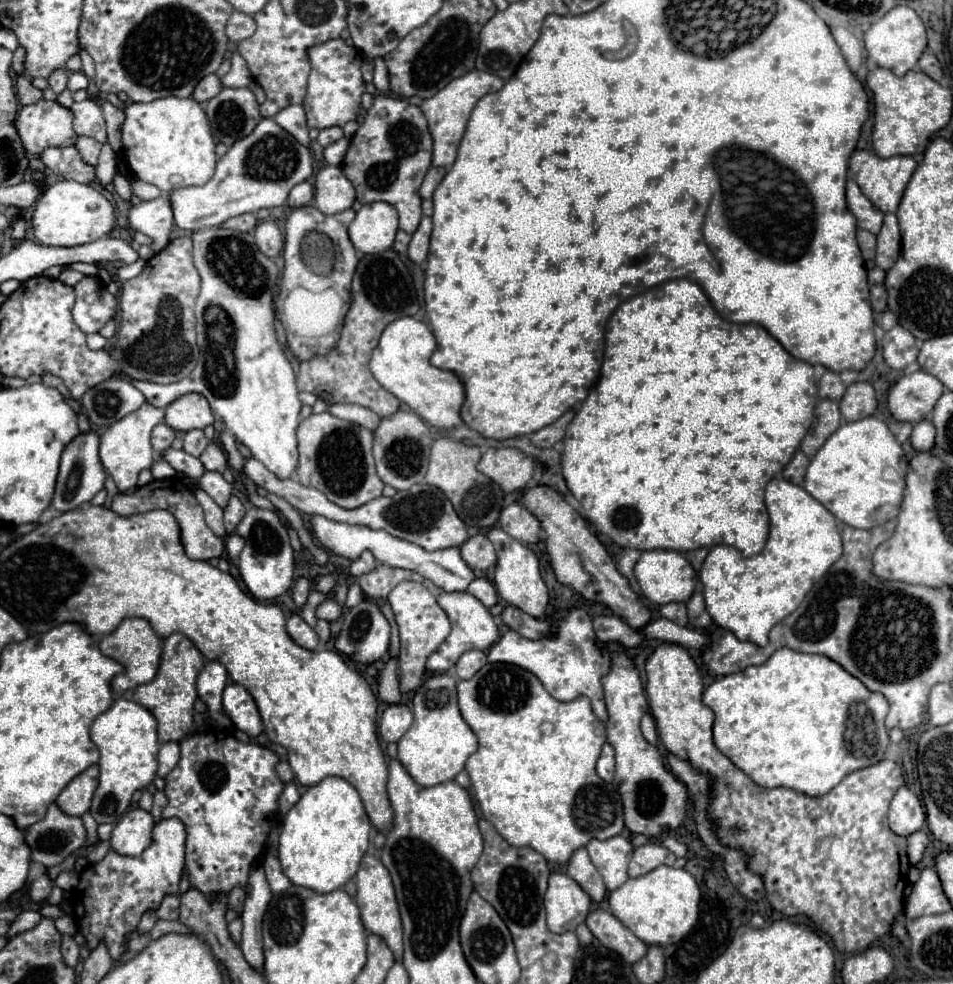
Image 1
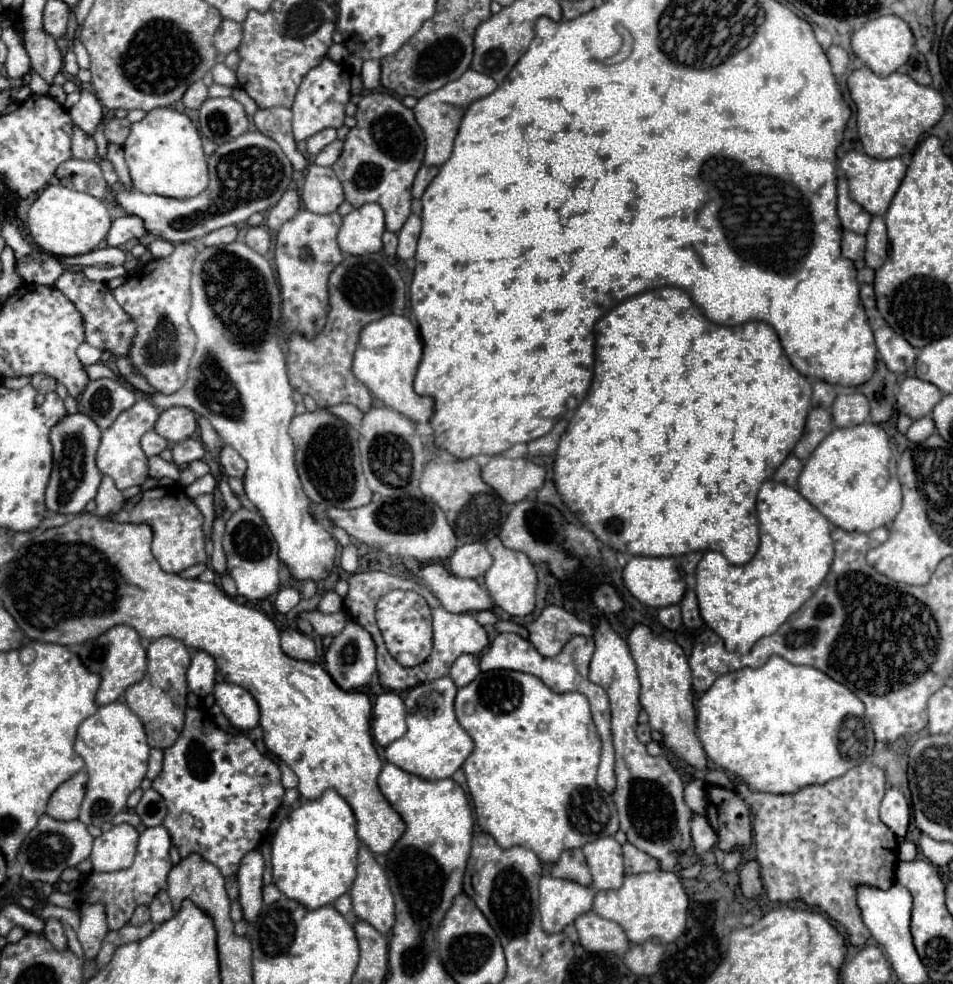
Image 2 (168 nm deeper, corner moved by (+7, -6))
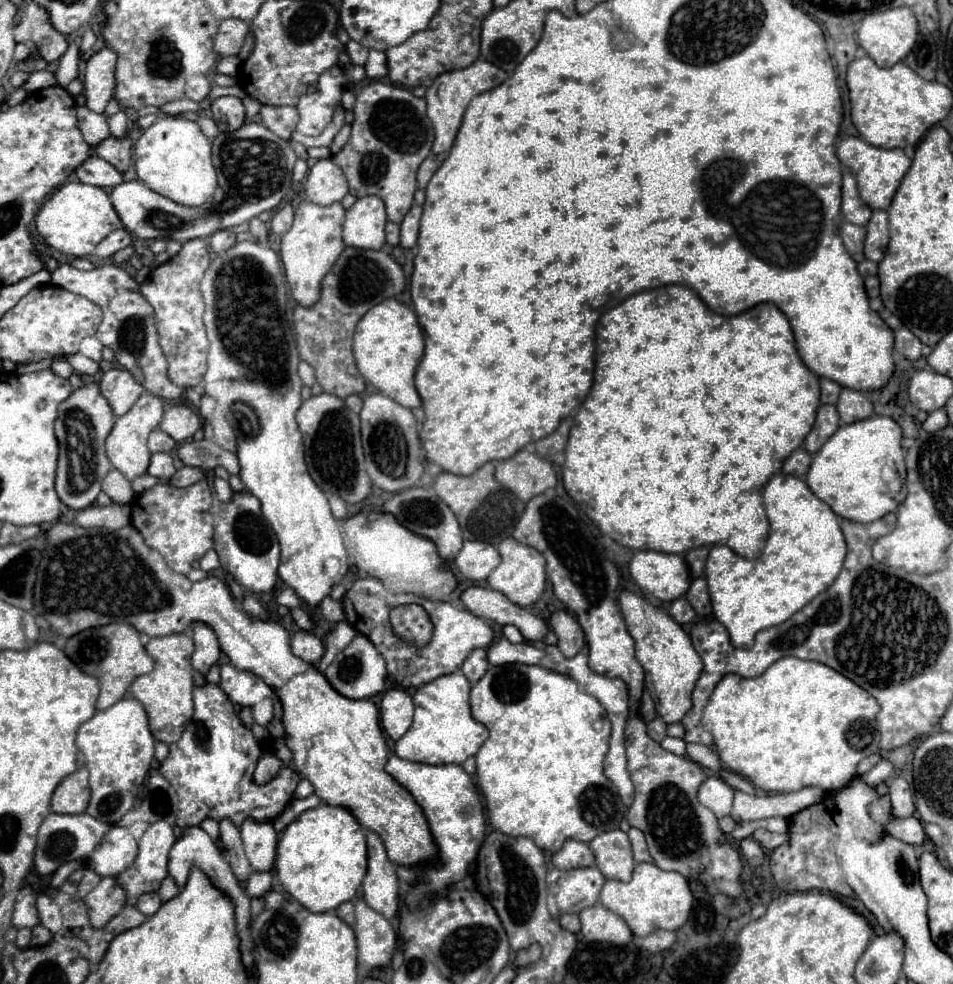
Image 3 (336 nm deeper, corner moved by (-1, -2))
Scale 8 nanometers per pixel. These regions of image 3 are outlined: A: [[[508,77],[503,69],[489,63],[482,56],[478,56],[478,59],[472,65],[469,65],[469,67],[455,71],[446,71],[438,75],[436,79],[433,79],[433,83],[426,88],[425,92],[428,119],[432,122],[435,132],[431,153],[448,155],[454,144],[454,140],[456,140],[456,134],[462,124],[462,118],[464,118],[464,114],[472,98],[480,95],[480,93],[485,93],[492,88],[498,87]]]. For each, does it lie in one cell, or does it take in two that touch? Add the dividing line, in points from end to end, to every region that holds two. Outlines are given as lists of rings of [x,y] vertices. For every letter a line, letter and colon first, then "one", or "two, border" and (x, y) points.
A: one

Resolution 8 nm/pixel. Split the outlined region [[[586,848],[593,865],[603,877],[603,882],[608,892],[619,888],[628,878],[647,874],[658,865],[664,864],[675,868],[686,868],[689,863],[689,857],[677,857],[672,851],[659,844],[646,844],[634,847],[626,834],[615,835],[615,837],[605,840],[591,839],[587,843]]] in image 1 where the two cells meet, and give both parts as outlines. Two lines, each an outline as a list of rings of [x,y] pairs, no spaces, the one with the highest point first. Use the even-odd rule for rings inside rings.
[[[626,834],[609,839],[591,839],[586,845],[588,855],[603,877],[608,892],[619,888],[630,876],[628,866],[634,850]]]
[[[659,844],[640,845],[640,847],[634,847],[628,866],[628,875],[630,878],[640,877],[663,864],[675,868],[686,868],[688,863],[689,857],[677,857],[672,851]]]

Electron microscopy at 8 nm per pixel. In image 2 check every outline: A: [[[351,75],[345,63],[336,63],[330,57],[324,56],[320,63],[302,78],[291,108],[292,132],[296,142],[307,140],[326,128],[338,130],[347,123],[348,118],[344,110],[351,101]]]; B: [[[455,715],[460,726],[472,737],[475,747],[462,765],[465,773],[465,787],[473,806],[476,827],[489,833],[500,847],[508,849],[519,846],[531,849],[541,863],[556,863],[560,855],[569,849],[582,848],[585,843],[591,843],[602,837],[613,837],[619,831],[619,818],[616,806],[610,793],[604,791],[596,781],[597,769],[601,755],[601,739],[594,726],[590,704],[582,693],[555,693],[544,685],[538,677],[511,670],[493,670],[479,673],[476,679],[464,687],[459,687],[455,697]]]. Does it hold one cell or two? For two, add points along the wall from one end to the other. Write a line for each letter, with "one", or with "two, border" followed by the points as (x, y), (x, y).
A: one
B: one

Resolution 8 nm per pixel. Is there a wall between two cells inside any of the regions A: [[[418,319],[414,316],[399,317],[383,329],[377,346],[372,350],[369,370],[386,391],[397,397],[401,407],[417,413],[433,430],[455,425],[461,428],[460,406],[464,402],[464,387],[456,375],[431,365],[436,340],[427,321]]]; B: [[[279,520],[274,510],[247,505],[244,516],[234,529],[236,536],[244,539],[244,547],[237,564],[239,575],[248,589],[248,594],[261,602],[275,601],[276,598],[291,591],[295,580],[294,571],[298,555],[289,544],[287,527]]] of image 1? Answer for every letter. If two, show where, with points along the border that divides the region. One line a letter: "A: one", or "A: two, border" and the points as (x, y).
A: one
B: one

